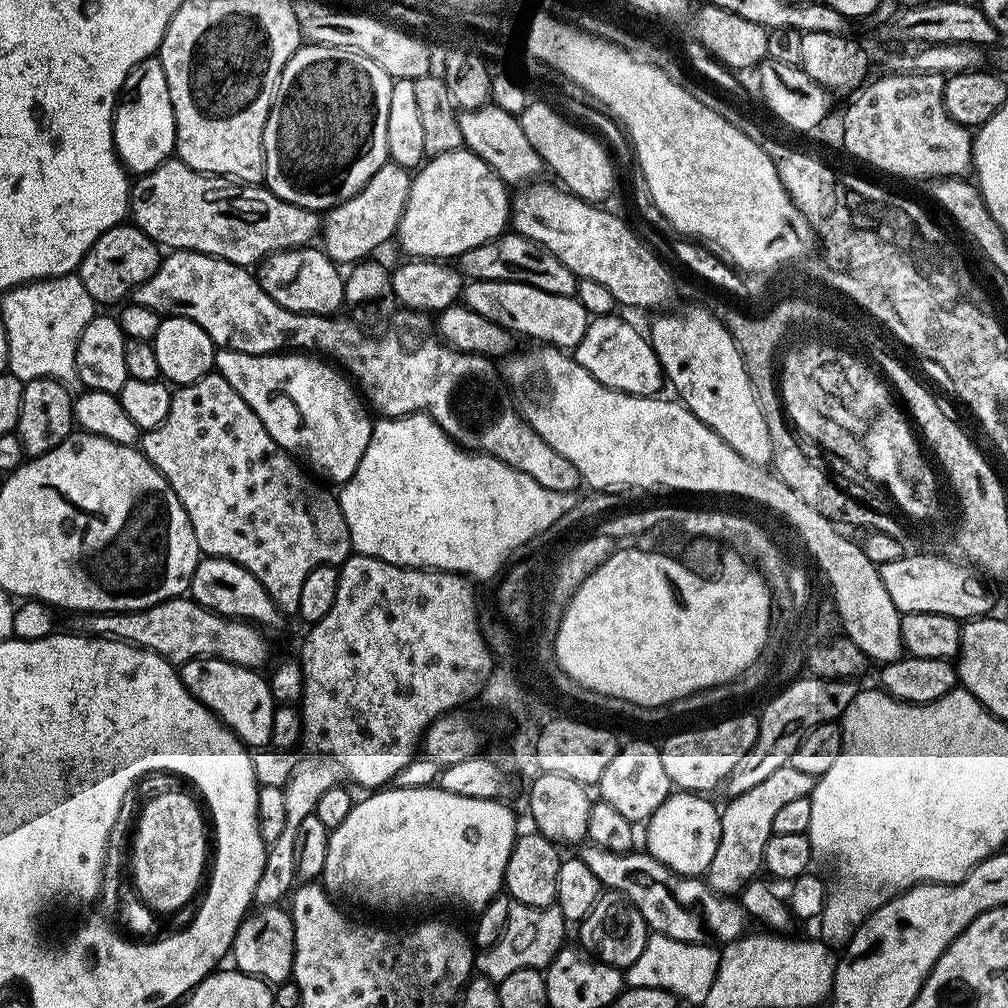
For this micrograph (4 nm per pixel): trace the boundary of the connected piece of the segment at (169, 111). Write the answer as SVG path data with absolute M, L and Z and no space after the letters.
M159 59L143 60L138 62L138 66L134 66L134 70L130 70L112 117L112 137L116 143L116 155L120 157L125 169L132 174L154 170L163 160L173 155L176 146L176 119L174 106L170 102L170 86L166 86L166 70L162 70Z

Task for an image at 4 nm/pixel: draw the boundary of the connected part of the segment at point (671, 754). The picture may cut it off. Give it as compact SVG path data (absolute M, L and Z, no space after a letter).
M732 716L729 720L724 720L721 724L712 724L709 728L696 728L693 732L676 732L665 744L659 745L662 754L662 766L666 770L670 782L677 789L694 792L697 794L712 794L716 787L723 785L727 781L728 775L742 762L742 756L749 752L758 738L760 729L759 719L753 716Z

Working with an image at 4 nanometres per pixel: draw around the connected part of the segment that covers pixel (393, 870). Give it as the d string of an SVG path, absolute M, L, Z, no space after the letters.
M385 786L365 796L368 796L365 800L353 803L342 826L328 833L322 884L329 893L337 897L353 896L368 904L385 904L388 908L396 908L400 903L412 904L415 900L445 900L473 910L486 907L490 898L501 895L506 862L510 862L510 850L518 835L516 816L500 804L504 802L462 798L462 794L450 794L439 786Z

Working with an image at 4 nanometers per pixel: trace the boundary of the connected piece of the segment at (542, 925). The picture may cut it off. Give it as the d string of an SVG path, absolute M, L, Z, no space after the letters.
M513 902L510 906L510 918L506 918L506 930L502 930L502 938L498 938L494 946L475 953L475 971L481 976L499 982L518 970L527 968L543 970L565 943L564 927L566 927L564 915L555 903L539 908Z

